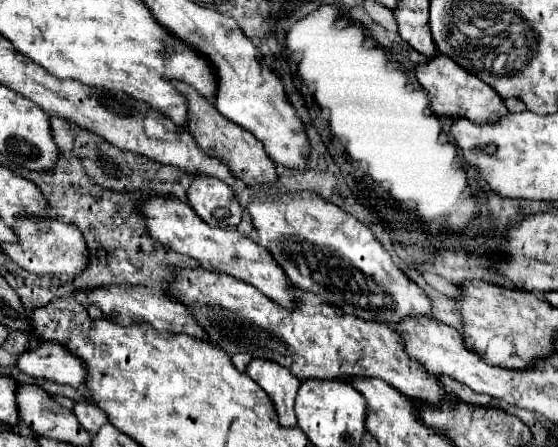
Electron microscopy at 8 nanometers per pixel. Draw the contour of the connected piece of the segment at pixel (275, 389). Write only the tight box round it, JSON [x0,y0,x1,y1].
[247,360,301,428]

